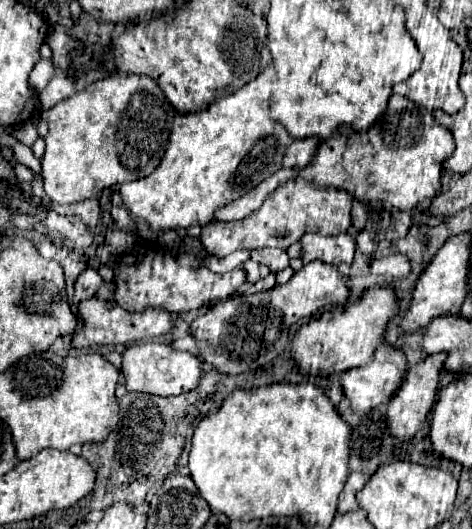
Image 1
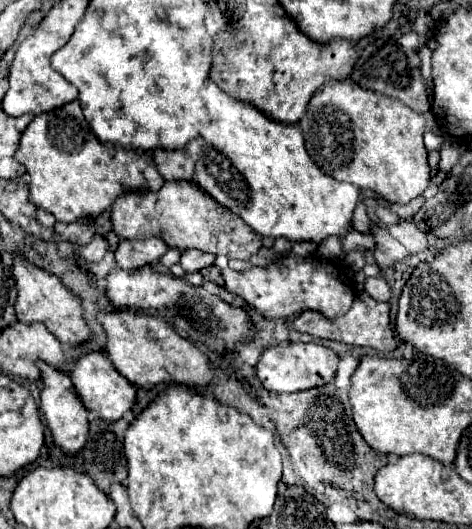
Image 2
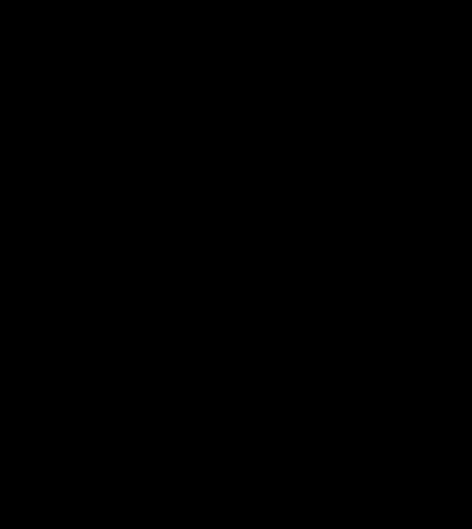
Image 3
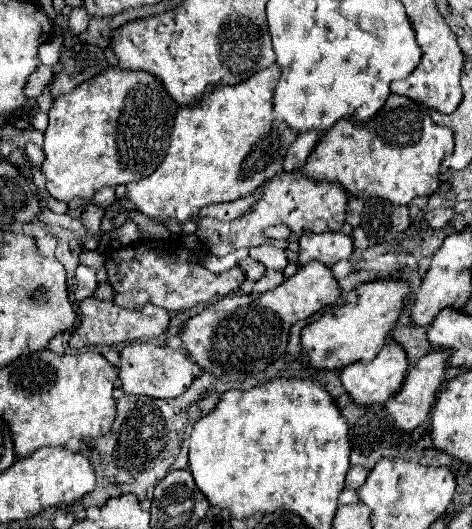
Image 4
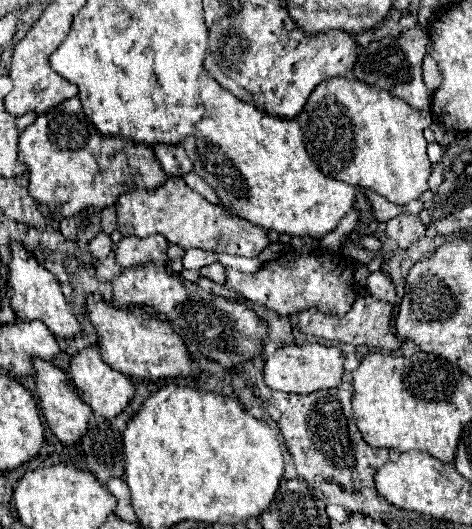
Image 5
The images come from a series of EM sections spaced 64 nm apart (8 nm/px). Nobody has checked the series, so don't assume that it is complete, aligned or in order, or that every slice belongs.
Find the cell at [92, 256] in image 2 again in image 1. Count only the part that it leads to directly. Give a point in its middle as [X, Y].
[362, 240]

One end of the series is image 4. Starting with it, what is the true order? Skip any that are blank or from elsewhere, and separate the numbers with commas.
4, 1, 5, 2

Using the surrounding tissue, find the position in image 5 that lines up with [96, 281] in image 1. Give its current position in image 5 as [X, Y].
[375, 281]

